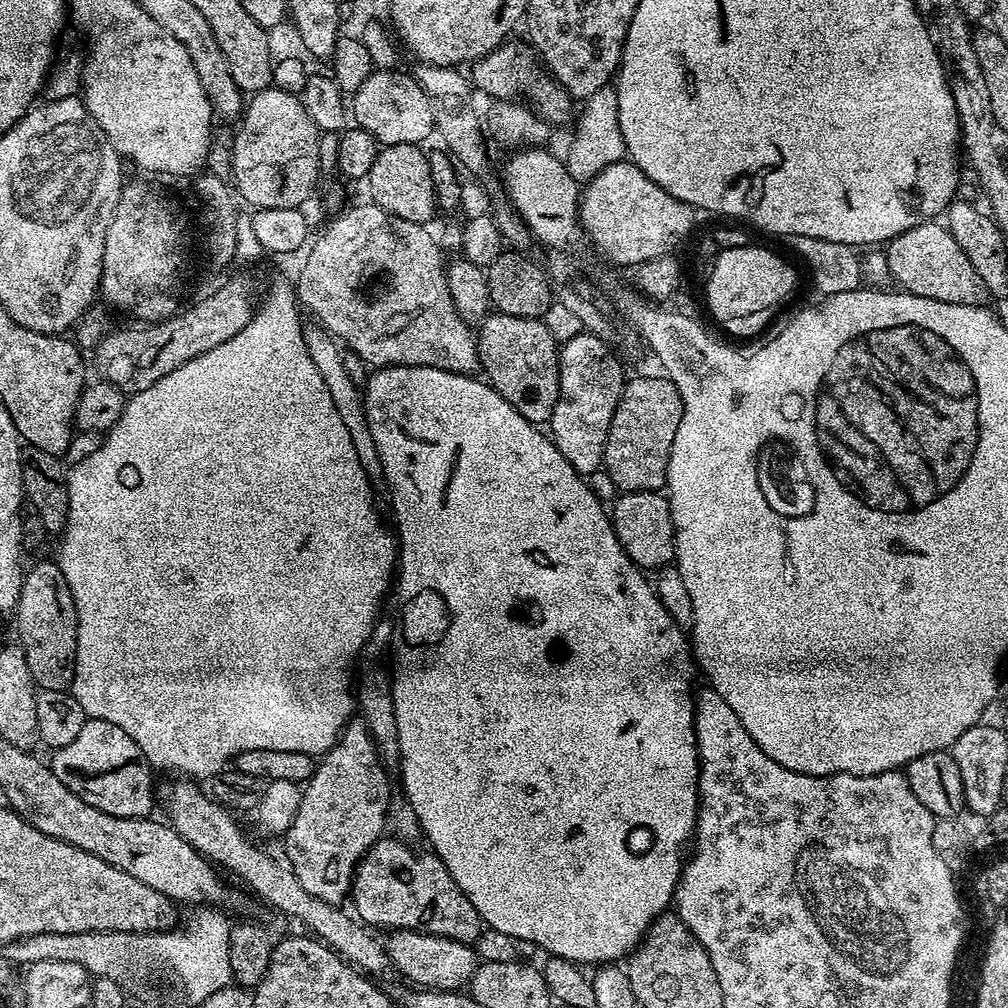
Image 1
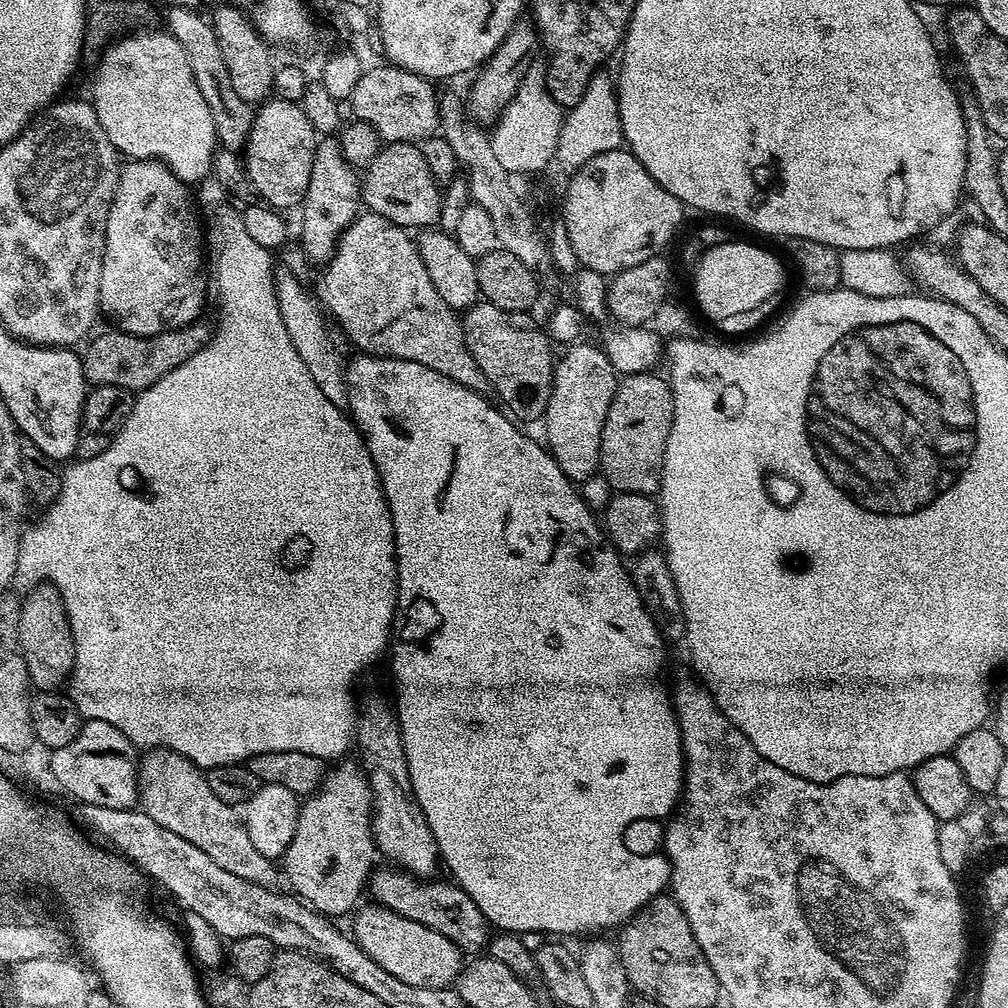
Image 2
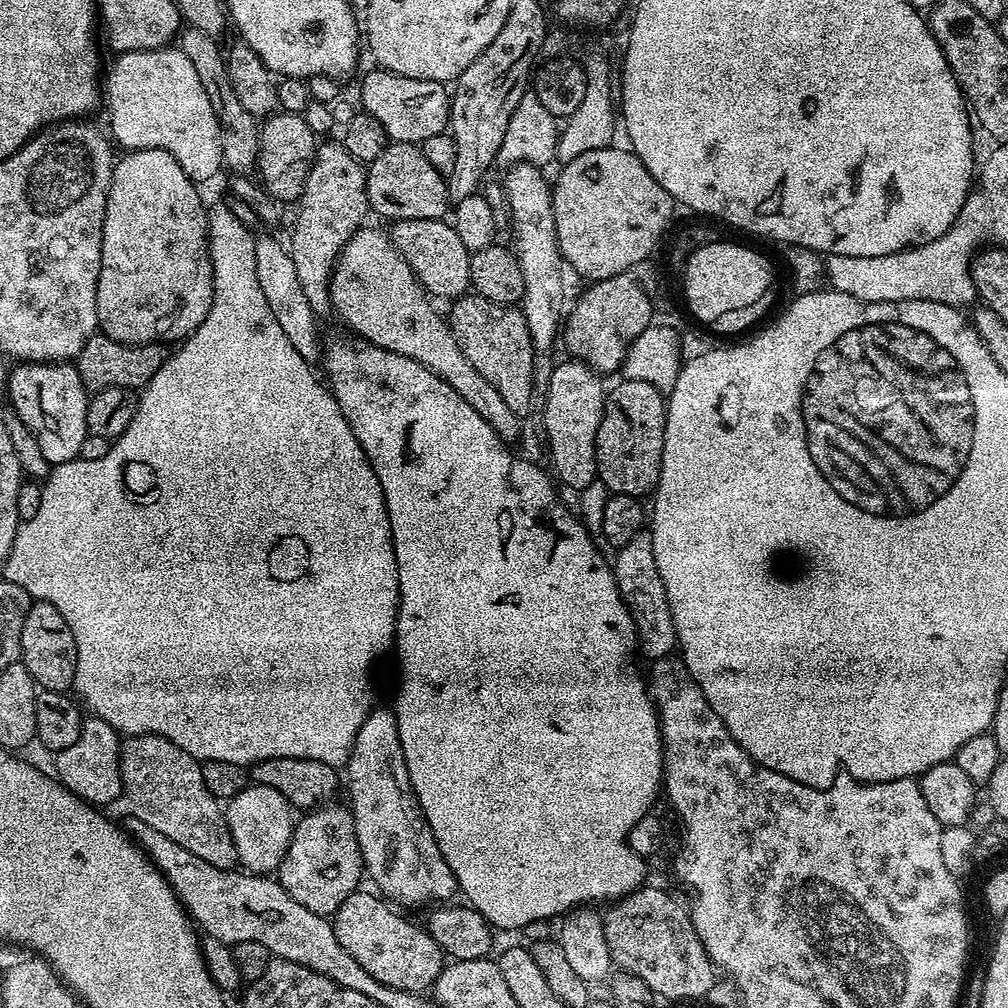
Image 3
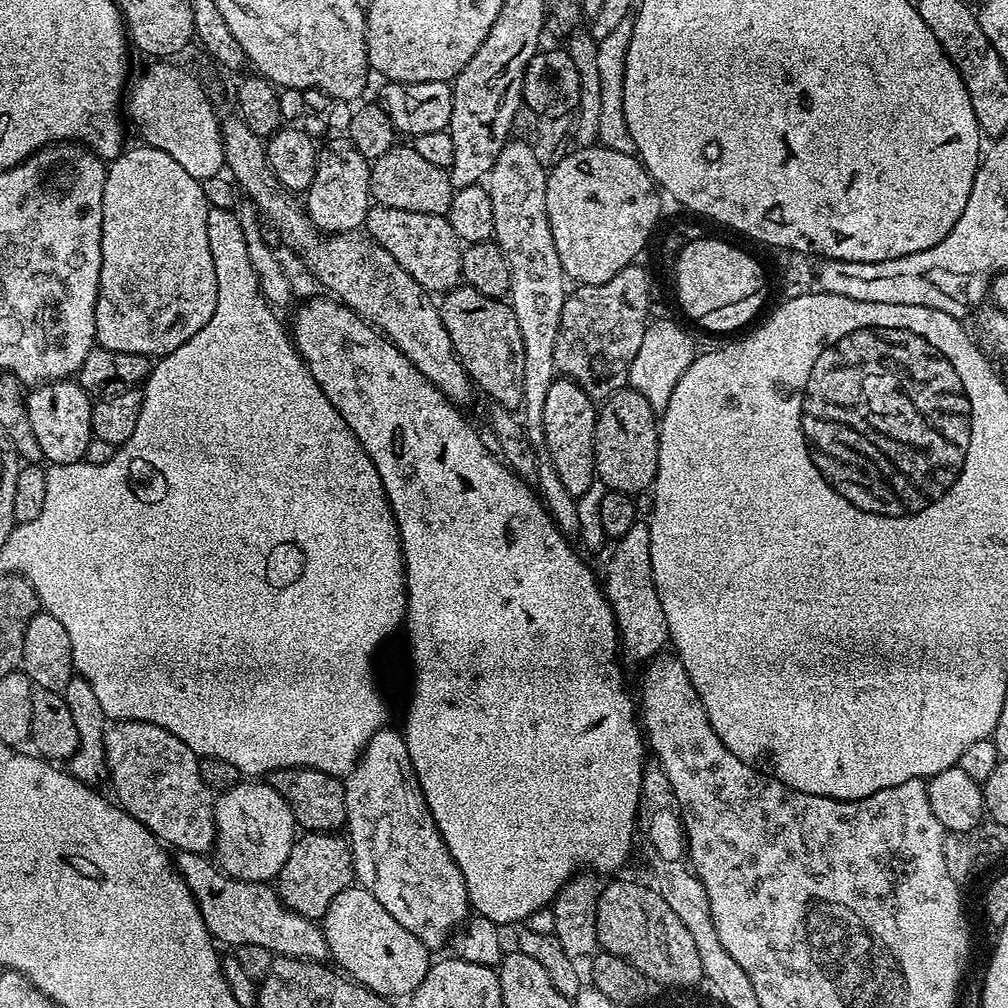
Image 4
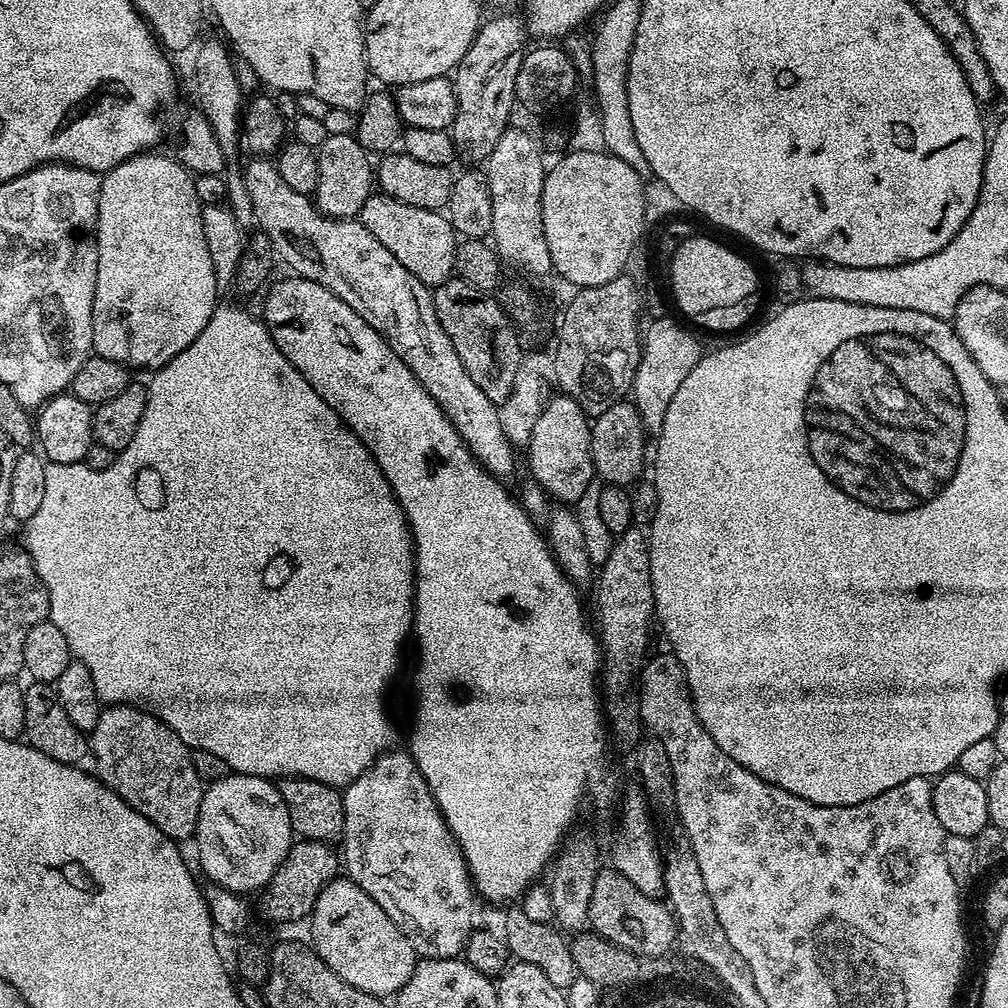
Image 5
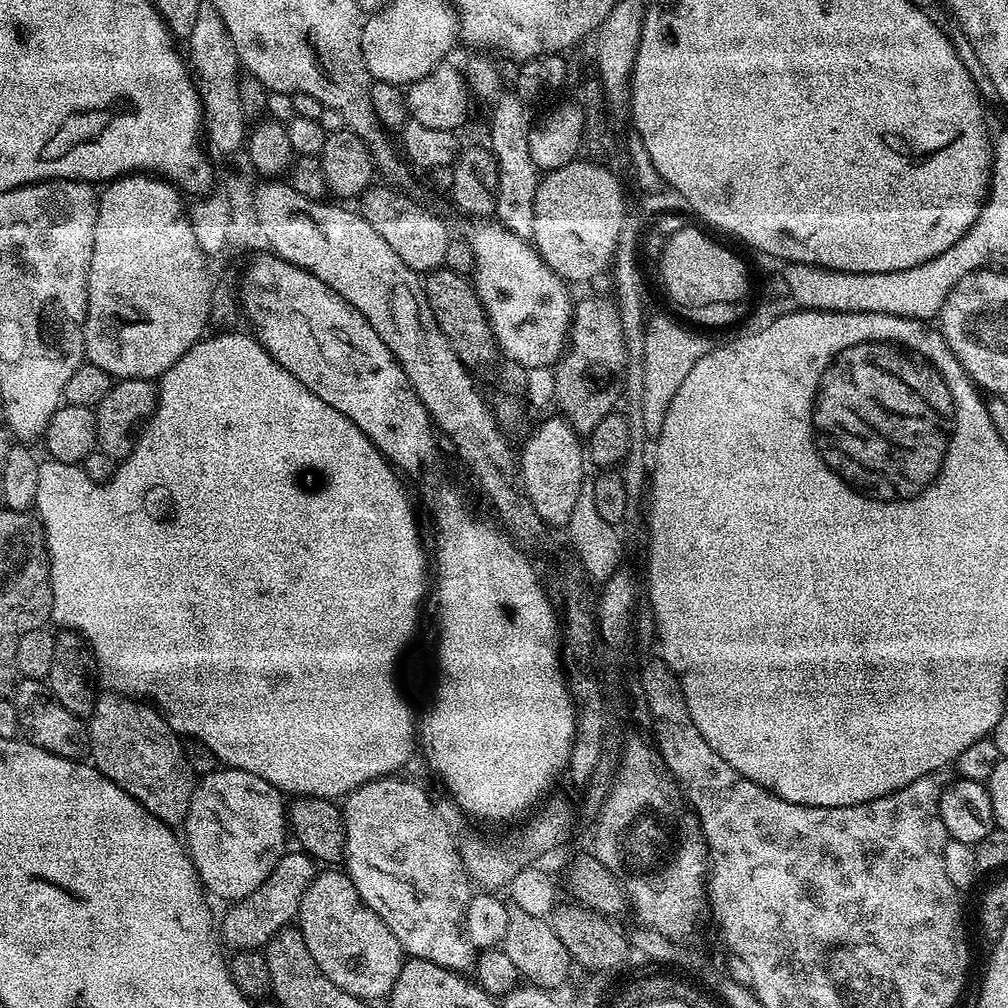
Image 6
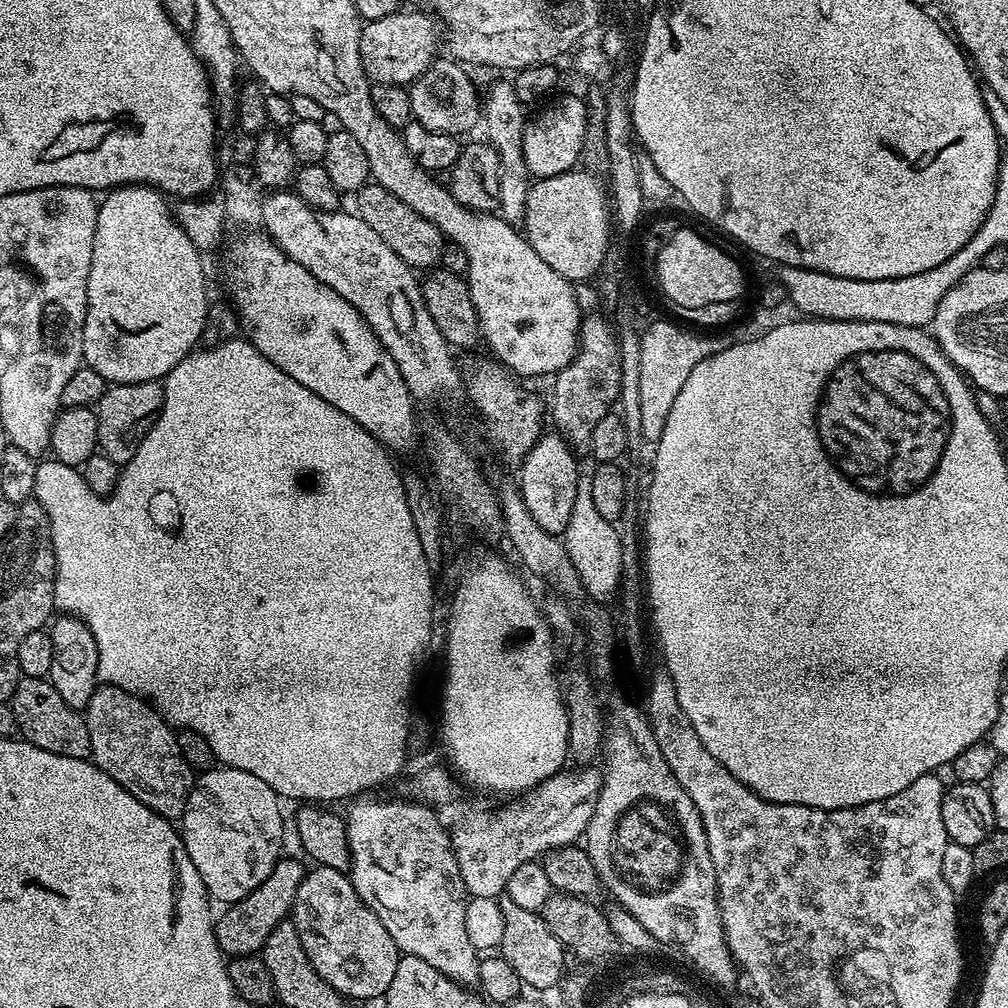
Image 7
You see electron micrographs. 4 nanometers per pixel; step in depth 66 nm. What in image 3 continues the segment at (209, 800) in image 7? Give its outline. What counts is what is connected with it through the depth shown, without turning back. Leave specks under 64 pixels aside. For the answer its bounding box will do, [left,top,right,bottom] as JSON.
[225,784,294,875]

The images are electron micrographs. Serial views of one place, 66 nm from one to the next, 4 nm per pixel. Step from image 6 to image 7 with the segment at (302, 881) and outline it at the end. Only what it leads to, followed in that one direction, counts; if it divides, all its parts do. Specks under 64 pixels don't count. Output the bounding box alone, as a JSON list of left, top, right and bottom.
[215,858,305,957]

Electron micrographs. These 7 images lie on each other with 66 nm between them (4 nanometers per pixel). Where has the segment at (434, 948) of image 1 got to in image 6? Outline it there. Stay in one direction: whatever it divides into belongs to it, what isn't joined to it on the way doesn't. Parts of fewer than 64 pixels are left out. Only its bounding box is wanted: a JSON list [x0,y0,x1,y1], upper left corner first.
[298,871,404,1002]

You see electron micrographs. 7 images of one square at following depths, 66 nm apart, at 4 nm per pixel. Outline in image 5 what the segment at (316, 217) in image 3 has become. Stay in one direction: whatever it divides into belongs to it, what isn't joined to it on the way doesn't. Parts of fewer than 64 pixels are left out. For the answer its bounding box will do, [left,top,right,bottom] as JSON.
[314,131,374,219]

